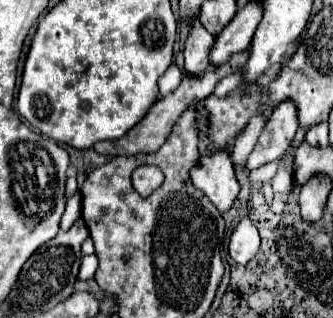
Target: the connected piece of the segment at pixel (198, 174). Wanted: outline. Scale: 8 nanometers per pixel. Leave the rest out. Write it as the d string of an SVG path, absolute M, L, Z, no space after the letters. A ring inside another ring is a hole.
M228 152L202 156L200 164L190 172L190 176L194 180L194 186L210 198L218 212L230 210L232 204L238 200L240 184L236 180Z

